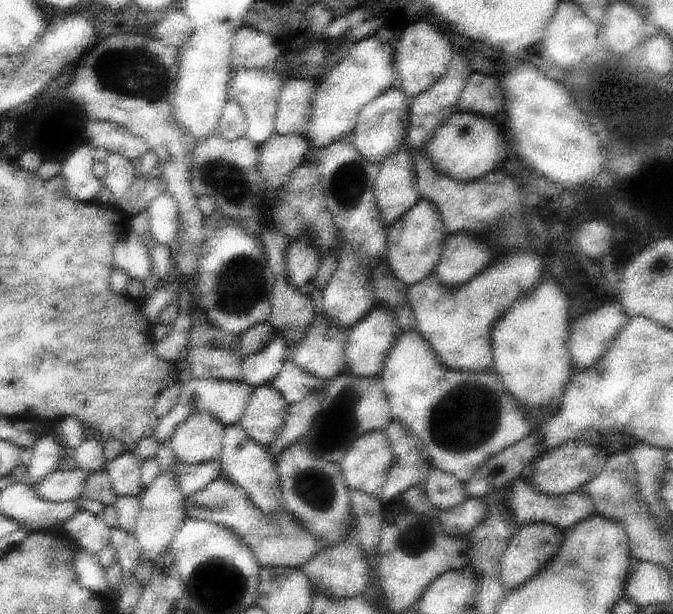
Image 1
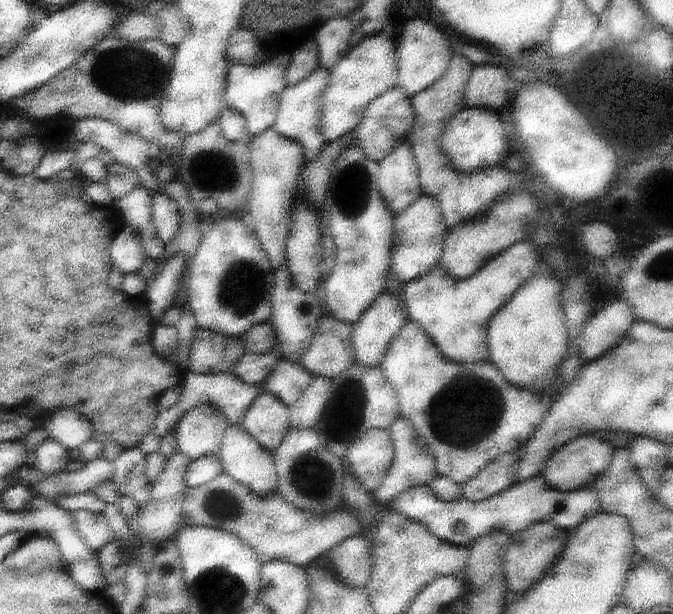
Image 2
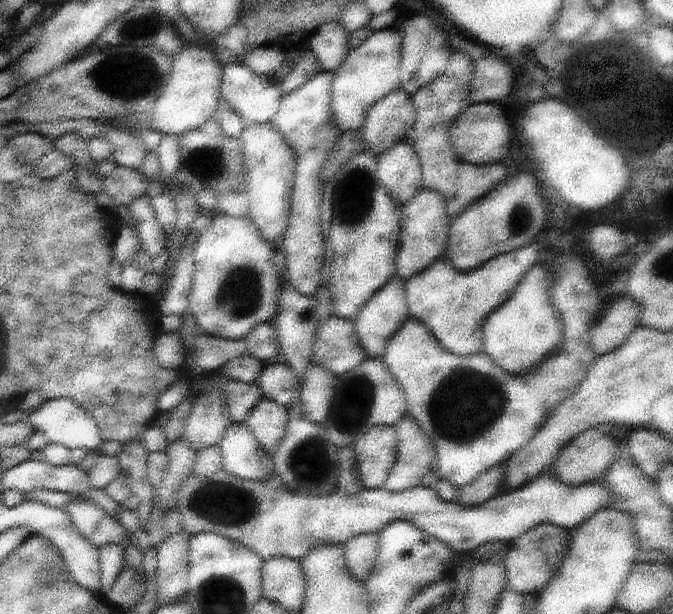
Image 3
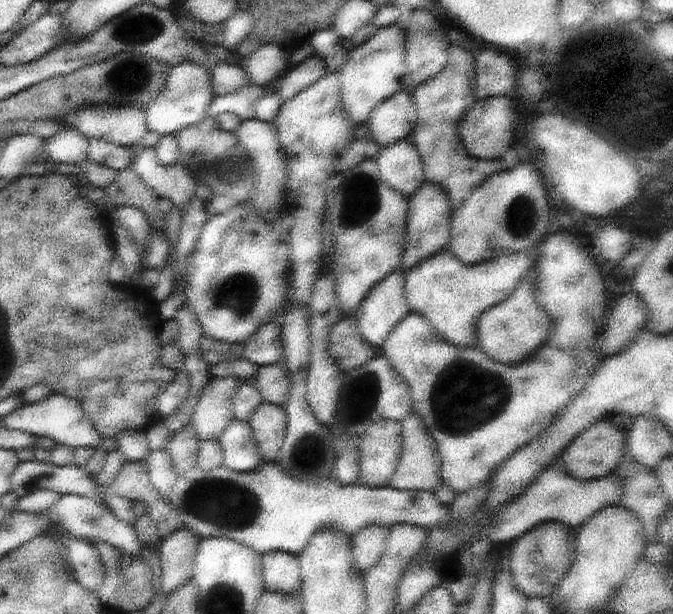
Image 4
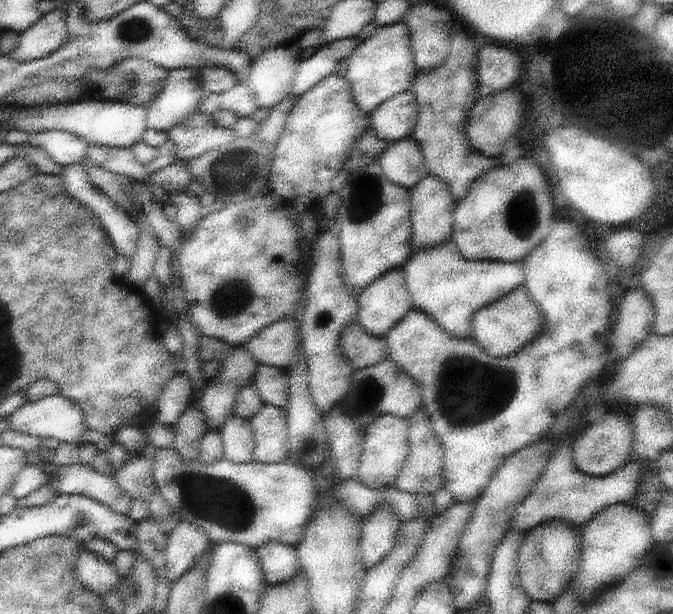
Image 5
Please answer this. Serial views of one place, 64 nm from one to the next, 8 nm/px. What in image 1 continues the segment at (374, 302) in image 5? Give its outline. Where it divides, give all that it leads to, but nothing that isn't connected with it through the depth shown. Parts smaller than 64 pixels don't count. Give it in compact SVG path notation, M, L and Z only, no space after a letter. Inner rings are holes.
M377 304L369 316L365 316L359 324L353 326L351 338L345 344L345 362L347 370L351 370L359 378L379 378L387 366L391 350L399 340L399 324L391 308Z

